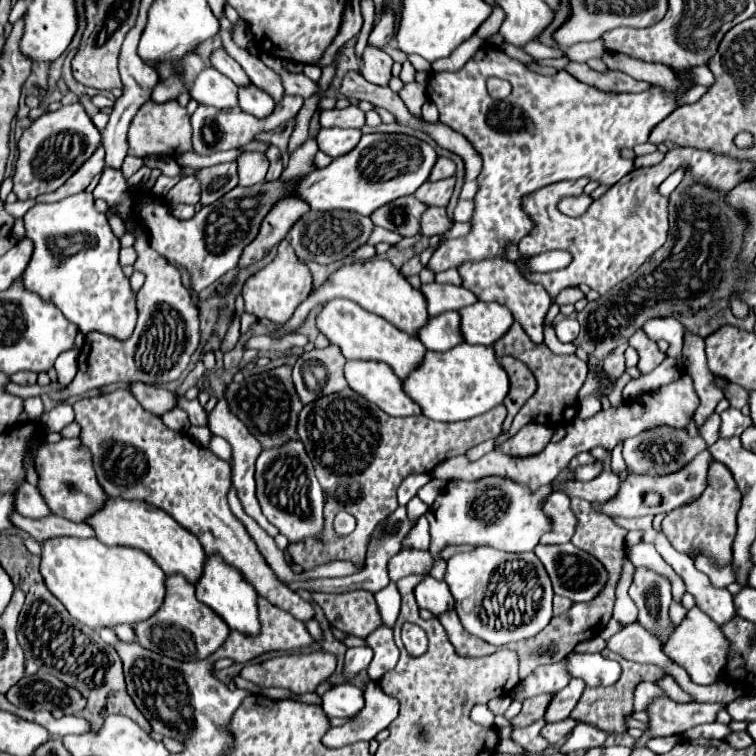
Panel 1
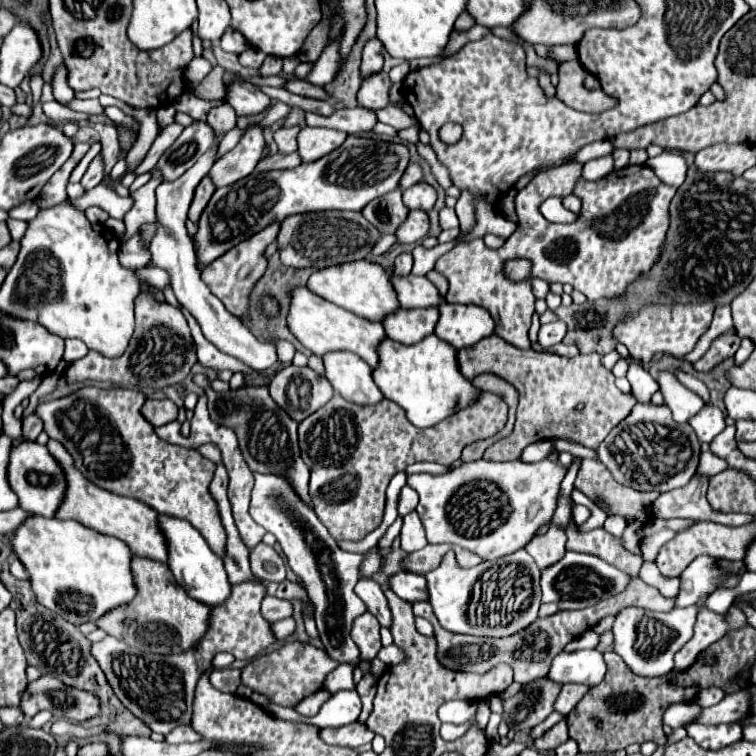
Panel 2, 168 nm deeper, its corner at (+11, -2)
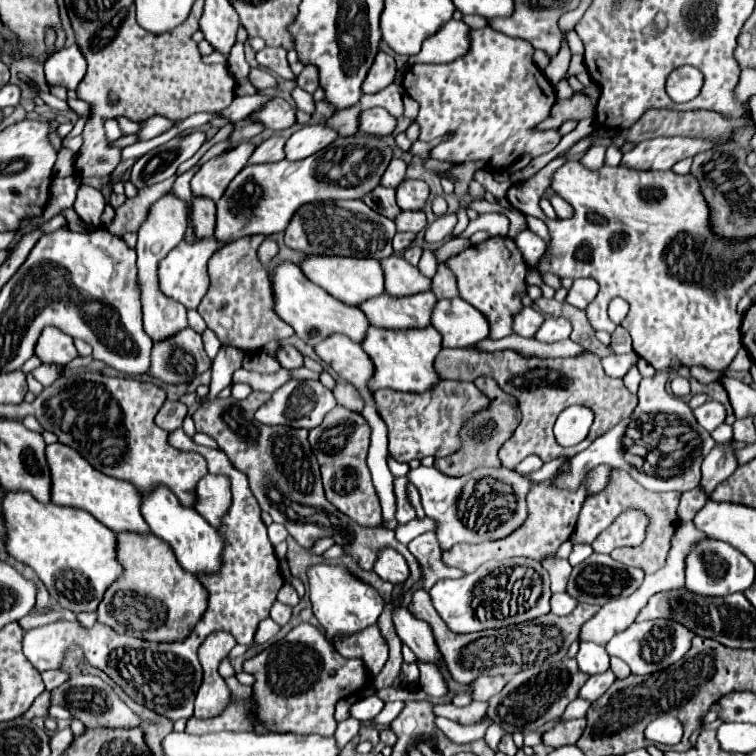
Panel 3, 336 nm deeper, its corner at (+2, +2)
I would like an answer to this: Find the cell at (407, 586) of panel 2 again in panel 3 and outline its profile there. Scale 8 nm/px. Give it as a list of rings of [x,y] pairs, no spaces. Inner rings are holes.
[[[392,548],[378,550],[376,562],[374,562],[374,572],[392,584],[402,584],[408,578],[408,564],[404,556]]]

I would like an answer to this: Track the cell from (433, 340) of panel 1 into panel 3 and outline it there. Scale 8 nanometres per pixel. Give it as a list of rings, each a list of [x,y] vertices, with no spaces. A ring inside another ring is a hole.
[[[432,292],[402,298],[380,294],[378,298],[368,298],[366,302],[358,304],[358,308],[366,314],[366,318],[370,318],[370,326],[404,330],[428,326],[434,304],[436,296]]]

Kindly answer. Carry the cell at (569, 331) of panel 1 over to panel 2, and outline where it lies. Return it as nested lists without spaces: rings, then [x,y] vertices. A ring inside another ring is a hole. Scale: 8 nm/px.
[[[561,320],[543,324],[541,330],[539,330],[539,344],[541,344],[543,348],[555,346],[555,344],[559,344],[559,342],[565,338],[565,332],[567,332],[567,326],[565,326],[565,322],[561,322]]]

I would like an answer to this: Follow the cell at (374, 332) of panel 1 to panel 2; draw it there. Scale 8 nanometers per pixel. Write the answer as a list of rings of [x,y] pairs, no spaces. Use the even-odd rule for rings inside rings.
[[[295,288],[293,290],[293,300],[291,300],[291,310],[287,316],[289,330],[297,336],[297,340],[309,348],[313,354],[327,354],[327,352],[337,352],[337,350],[349,350],[357,356],[361,356],[371,368],[377,366],[377,346],[387,338],[385,328],[379,322],[365,320],[361,316],[351,314],[349,310],[343,310],[341,306],[327,302],[325,298],[319,298],[307,288]]]

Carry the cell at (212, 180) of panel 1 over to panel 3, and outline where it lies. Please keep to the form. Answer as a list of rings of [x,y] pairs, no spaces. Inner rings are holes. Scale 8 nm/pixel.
[[[208,198],[192,200],[192,224],[196,238],[210,238],[216,226],[216,204]]]

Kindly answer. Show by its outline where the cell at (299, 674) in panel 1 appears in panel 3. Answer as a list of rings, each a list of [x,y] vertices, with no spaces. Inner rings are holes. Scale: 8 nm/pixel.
[[[298,624],[294,626],[282,640],[278,640],[276,644],[264,648],[260,654],[256,654],[250,660],[244,660],[242,670],[252,674],[256,678],[256,682],[252,684],[252,694],[254,694],[254,702],[256,706],[228,706],[222,714],[214,716],[214,718],[190,718],[186,732],[190,734],[204,734],[204,732],[222,732],[222,730],[248,730],[254,732],[254,722],[260,722],[268,732],[292,732],[292,734],[318,734],[318,736],[332,736],[336,730],[336,720],[334,720],[334,708],[336,702],[342,698],[348,698],[350,694],[362,690],[368,686],[370,682],[370,674],[364,666],[364,662],[360,658],[344,658],[336,652],[334,644],[330,640],[326,640],[326,636],[314,628],[312,624]],[[250,714],[254,714],[256,718],[252,720]]]

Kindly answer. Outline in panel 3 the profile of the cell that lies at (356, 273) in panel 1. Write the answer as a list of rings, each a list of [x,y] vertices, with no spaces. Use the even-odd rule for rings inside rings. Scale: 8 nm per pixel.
[[[306,256],[300,262],[302,274],[310,278],[316,286],[326,290],[330,296],[338,298],[344,304],[358,306],[360,302],[378,296],[384,292],[384,274],[380,268],[380,262],[374,258],[344,258],[344,256]]]

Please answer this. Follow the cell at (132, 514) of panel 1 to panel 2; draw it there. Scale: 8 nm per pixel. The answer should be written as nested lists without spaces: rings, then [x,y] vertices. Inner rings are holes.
[[[49,440],[47,448],[57,458],[57,462],[61,462],[61,466],[67,474],[67,484],[69,484],[63,504],[57,510],[59,520],[77,520],[91,530],[97,530],[101,534],[115,536],[115,538],[123,540],[131,548],[131,552],[141,558],[149,558],[149,560],[167,564],[167,548],[169,546],[167,546],[167,538],[165,538],[163,530],[159,528],[159,520],[157,520],[159,514],[153,508],[149,508],[147,504],[143,504],[139,500],[117,496],[113,492],[107,492],[107,490],[91,484],[87,478],[81,476],[81,472],[77,472],[73,468],[73,458],[65,450],[65,446],[61,446],[61,442]]]

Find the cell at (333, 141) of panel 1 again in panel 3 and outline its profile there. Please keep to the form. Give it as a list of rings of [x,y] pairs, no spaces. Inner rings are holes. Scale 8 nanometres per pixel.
[[[306,124],[286,140],[286,144],[284,144],[286,160],[294,162],[294,160],[302,160],[306,156],[312,156],[318,150],[326,148],[334,138],[338,138],[338,134],[332,128],[326,128],[320,124],[316,124],[316,126]]]

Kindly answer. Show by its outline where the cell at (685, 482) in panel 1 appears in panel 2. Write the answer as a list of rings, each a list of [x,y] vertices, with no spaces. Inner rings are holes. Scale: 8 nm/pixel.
[[[701,452],[701,460],[699,460],[699,466],[697,466],[697,474],[709,474],[709,476],[713,476],[713,474],[725,470],[725,468],[727,468],[727,464],[721,458],[717,458],[711,452]]]

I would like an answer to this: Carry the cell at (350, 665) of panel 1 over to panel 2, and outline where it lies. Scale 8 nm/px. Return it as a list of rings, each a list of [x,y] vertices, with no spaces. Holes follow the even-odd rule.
[[[253,472],[253,476],[255,486],[249,506],[251,518],[277,538],[291,570],[301,578],[311,602],[315,604],[315,622],[327,654],[339,664],[357,666],[359,650],[349,636],[349,628],[353,618],[367,610],[361,598],[353,594],[353,586],[359,578],[357,568],[363,556],[341,550],[333,536],[327,532],[327,528],[319,522],[313,508],[307,502],[301,502],[301,496],[297,496],[293,486],[289,486],[285,478],[279,478],[277,474],[257,472]]]

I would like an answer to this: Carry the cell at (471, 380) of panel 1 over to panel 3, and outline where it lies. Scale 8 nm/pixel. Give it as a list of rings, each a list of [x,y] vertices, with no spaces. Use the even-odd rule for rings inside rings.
[[[370,326],[366,338],[362,340],[362,350],[370,356],[374,364],[374,374],[368,382],[368,390],[392,388],[400,392],[426,392],[430,390],[440,378],[434,372],[434,358],[440,350],[440,334],[432,326],[426,328],[406,328],[406,330],[382,330]]]

